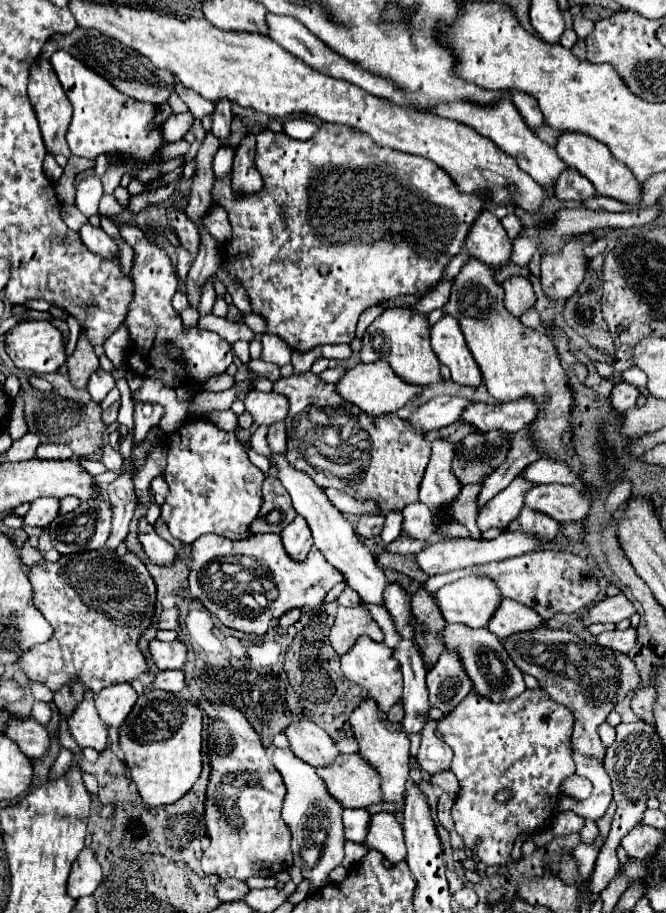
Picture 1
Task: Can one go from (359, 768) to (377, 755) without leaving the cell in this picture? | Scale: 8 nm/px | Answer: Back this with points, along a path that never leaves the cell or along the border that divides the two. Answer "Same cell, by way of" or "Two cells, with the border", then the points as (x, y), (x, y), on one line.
Two cells, with the border (359, 753), (364, 759), (367, 759), (379, 771), (380, 777), (382, 778), (381, 788), (383, 791), (383, 802)

